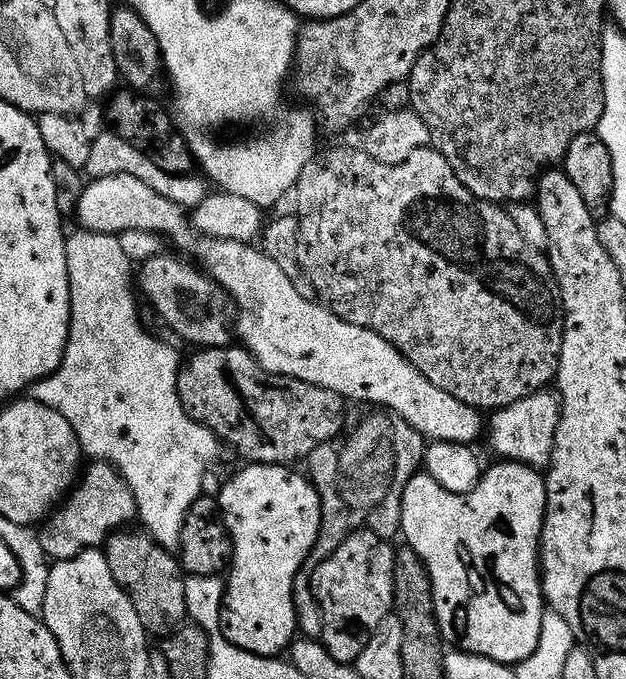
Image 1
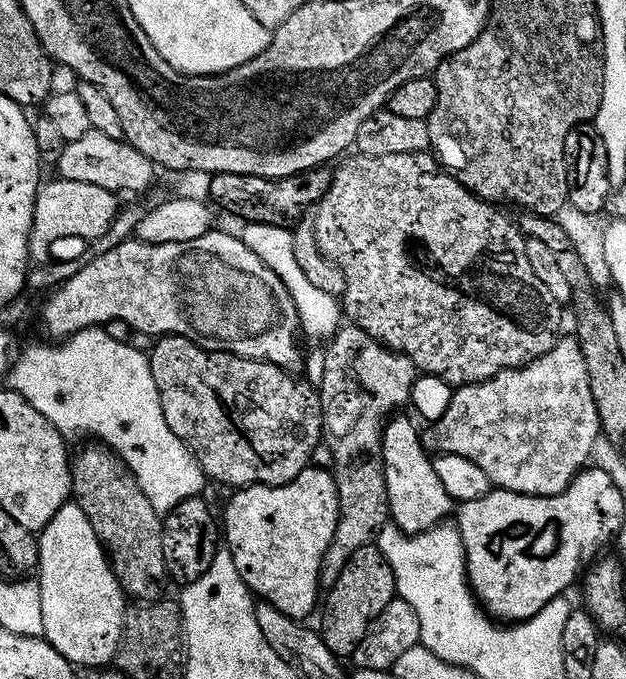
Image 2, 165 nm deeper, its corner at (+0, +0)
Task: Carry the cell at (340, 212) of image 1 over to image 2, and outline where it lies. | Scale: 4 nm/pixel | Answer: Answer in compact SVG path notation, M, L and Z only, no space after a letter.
M429 151L376 156L348 154L335 167L331 169L332 180L328 184L326 194L314 205L312 220L316 241L322 254L336 261L336 265L346 278L342 312L351 323L366 330L366 334L370 334L380 344L395 352L405 352L416 368L425 375L442 377L447 384L456 388L488 380L493 374L502 370L520 368L548 353L556 345L562 334L560 330L564 306L556 302L550 290L539 281L539 277L536 277L524 251L524 240L517 223L512 220L510 222L506 215L496 209L499 207L473 195L455 175L441 166Z

